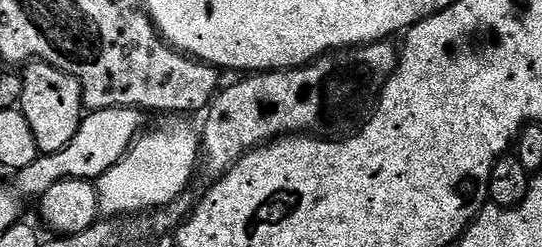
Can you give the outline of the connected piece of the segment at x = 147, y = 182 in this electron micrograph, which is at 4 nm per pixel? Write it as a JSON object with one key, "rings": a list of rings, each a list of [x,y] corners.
{"rings":[[[173,119],[169,129],[158,133],[146,132],[137,138],[135,144],[111,171],[98,177],[95,184],[101,213],[113,219],[124,218],[124,213],[141,215],[144,209],[156,211],[177,200],[186,192],[193,168],[199,165],[199,133],[189,129],[188,120]]]}

